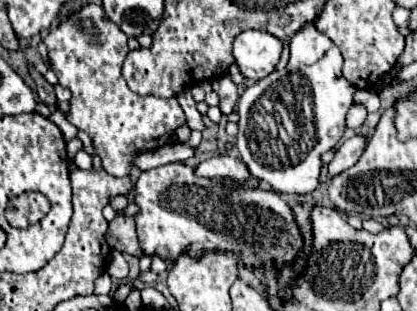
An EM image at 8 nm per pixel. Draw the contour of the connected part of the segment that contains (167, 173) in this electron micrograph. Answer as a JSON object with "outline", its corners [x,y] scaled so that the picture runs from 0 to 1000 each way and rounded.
{"outline":[[[398,527],[341,553],[321,592],[321,656],[331,662],[331,688],[321,701],[336,797],[355,823],[365,817],[388,823],[403,849],[412,849],[432,823],[432,810],[441,810],[456,791],[460,823],[484,823],[489,804],[561,804],[576,810],[580,830],[576,842],[585,855],[604,862],[633,849],[681,855],[686,842],[700,842],[724,797],[724,765],[710,707],[700,695],[700,675],[662,617],[604,605],[595,592],[585,592],[576,611],[552,611],[532,592],[508,585],[504,572],[475,572],[465,559],[465,540],[441,527]]]}

